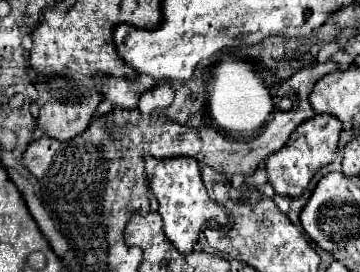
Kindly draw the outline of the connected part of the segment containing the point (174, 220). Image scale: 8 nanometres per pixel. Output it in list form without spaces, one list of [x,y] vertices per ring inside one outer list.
[[[148,157],[144,161],[144,173],[146,173],[148,189],[158,199],[158,205],[160,205],[158,213],[162,215],[162,221],[164,221],[164,233],[180,253],[186,255],[194,249],[194,243],[198,241],[198,235],[206,223],[214,221],[218,227],[228,225],[228,215],[224,207],[214,203],[208,197],[202,177],[200,177],[200,165],[194,159],[178,157],[178,159],[160,161],[160,159]]]

